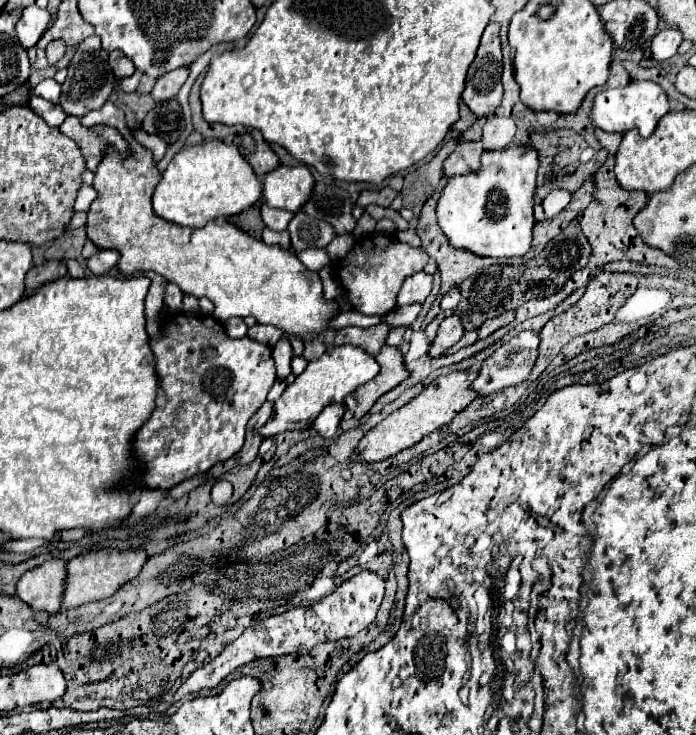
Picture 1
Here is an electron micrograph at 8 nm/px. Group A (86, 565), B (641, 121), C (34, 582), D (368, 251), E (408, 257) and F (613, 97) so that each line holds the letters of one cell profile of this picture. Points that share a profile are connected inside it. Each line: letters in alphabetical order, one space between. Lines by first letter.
A
B F
C
D E

